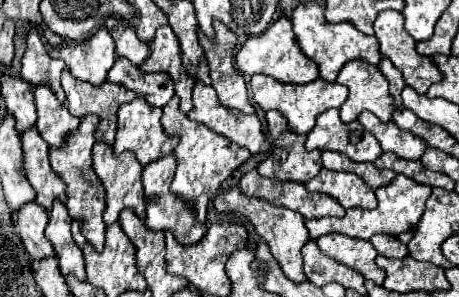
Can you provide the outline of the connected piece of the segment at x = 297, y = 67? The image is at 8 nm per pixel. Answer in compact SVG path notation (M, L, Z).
M280 17L278 21L274 21L262 35L250 37L238 51L236 63L244 75L264 73L264 75L270 75L282 83L302 85L302 83L310 83L310 81L318 79L318 65L300 51L296 35L292 31L292 21L286 17Z

